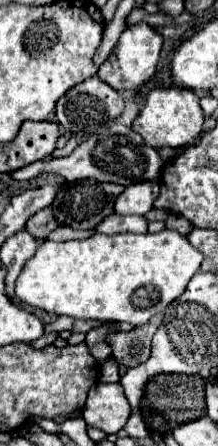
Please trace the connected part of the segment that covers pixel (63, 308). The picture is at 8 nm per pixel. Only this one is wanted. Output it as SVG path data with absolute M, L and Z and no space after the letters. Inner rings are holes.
M168 228L158 234L126 232L116 236L92 234L86 240L66 242L44 240L16 280L16 298L28 306L56 316L98 322L128 322L132 326L142 326L148 324L152 316L162 314L166 306L186 290L186 284L200 270L200 264L202 254L198 254L198 250L194 250L194 246L190 246L190 242L182 234Z

